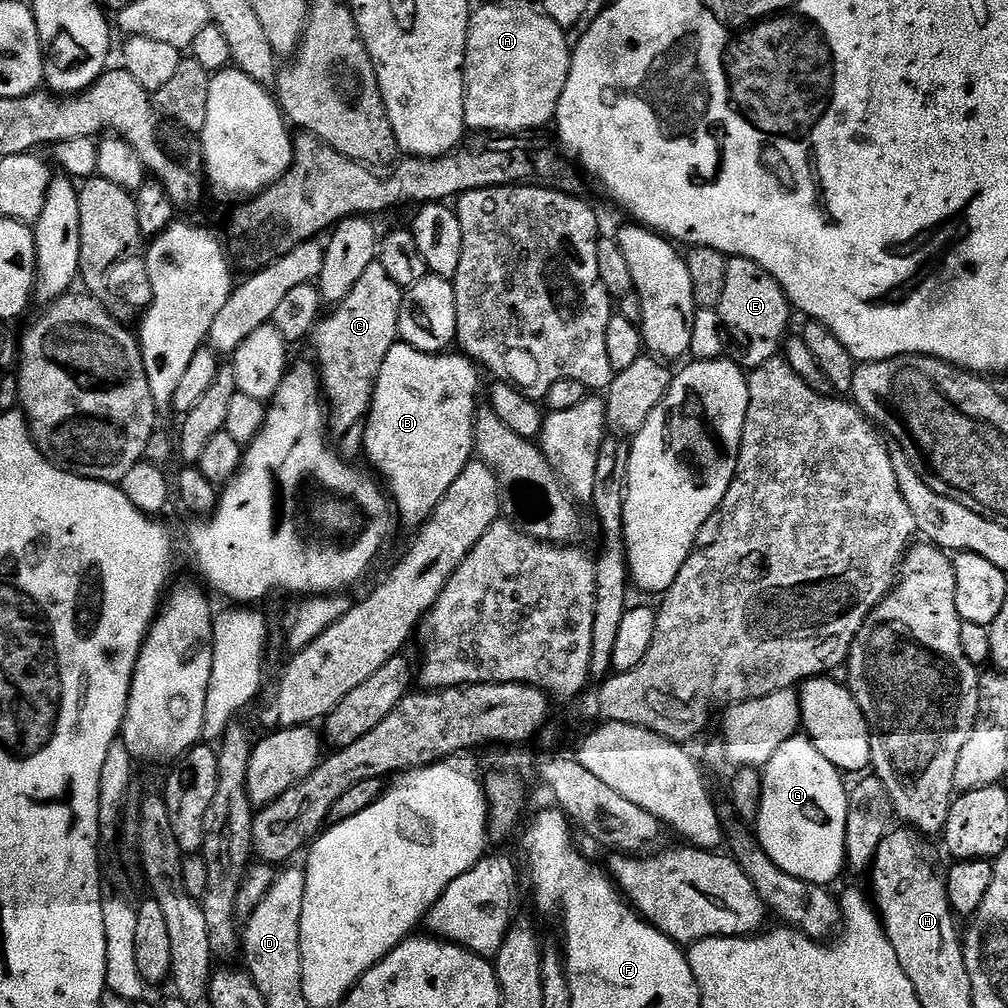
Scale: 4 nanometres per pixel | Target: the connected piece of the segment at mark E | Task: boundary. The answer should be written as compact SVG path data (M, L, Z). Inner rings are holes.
M734 256L726 266L726 286L722 289L722 302L719 306L720 323L727 339L736 343L734 359L741 368L751 370L762 366L762 362L770 362L781 355L784 341L789 335L788 319L794 316L794 309L788 302L788 295L778 286L778 282L758 262L750 258Z

